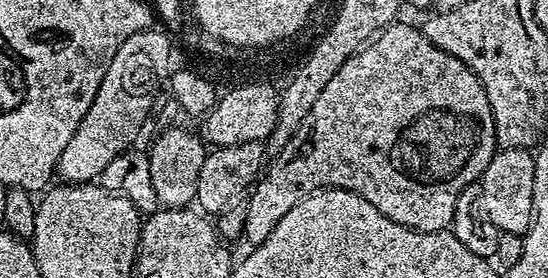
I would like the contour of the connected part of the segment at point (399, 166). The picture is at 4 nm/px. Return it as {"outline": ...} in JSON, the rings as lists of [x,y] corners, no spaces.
{"outline":[[[394,23],[386,29],[382,29],[368,45],[363,46],[355,55],[351,55],[351,59],[347,59],[347,63],[343,63],[343,67],[339,67],[339,71],[335,71],[335,75],[331,75],[331,83],[327,83],[327,87],[323,87],[319,99],[315,99],[311,111],[307,111],[307,119],[303,119],[303,123],[295,131],[295,135],[291,135],[287,147],[283,147],[283,151],[279,151],[279,155],[268,162],[263,176],[252,186],[251,192],[248,194],[249,201],[244,202],[245,232],[243,241],[246,241],[246,246],[252,247],[263,243],[263,239],[267,239],[267,235],[271,235],[271,231],[275,231],[275,223],[279,223],[279,219],[283,219],[283,215],[287,215],[287,211],[291,211],[291,207],[295,207],[295,203],[299,199],[303,199],[308,193],[314,193],[316,189],[351,191],[355,195],[367,199],[367,203],[371,203],[371,207],[377,207],[379,211],[383,211],[383,215],[387,215],[387,219],[415,231],[444,233],[452,226],[455,203],[459,199],[459,195],[468,185],[476,185],[480,182],[483,171],[487,171],[487,163],[491,163],[493,154],[499,148],[491,103],[487,99],[487,91],[481,80],[464,63],[455,59],[455,55],[435,47],[418,26],[416,29],[413,25],[401,24]]]}

